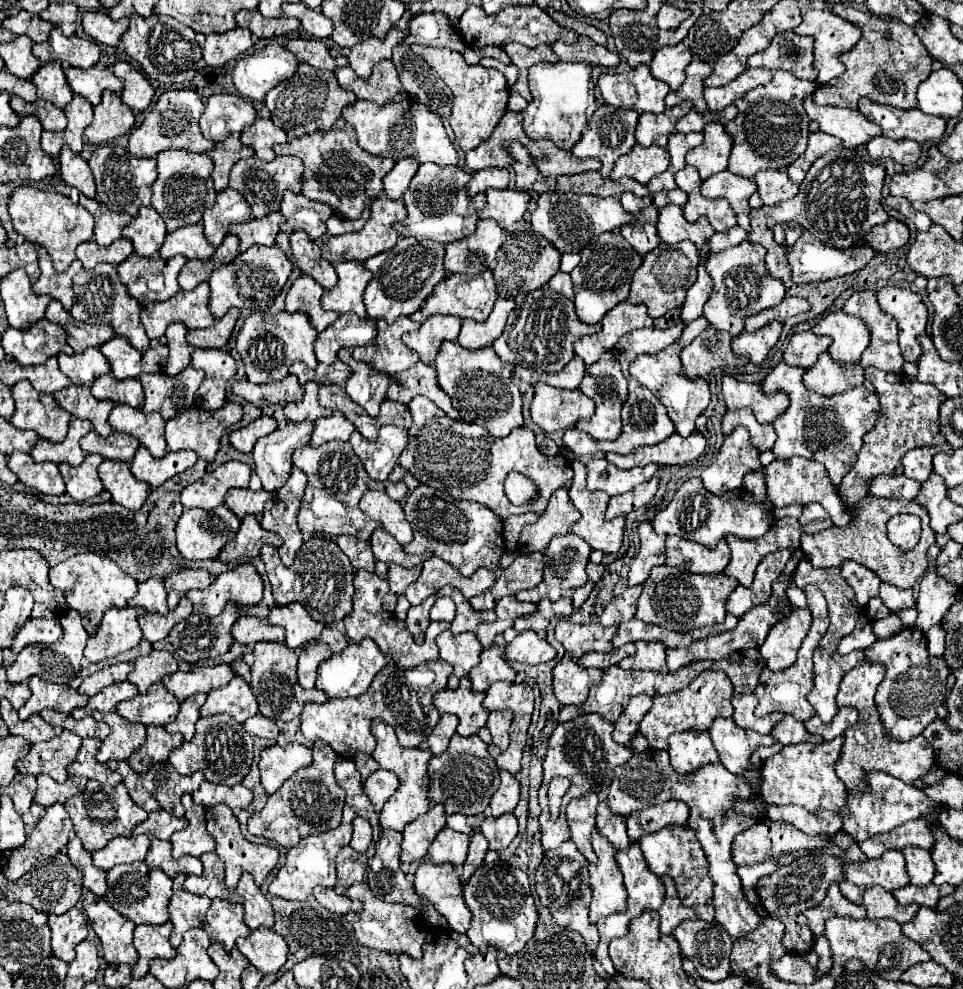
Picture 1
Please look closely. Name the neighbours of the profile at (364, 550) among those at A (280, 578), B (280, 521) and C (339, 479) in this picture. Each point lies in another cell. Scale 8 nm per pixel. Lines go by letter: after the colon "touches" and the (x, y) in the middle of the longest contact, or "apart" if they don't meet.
A: touches (344, 553)
B: apart
C: touches (352, 535)

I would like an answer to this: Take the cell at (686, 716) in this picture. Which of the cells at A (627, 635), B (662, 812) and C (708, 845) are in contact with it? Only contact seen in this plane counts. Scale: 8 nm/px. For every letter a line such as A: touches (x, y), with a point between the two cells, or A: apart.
A: apart
B: apart
C: touches (657, 749)

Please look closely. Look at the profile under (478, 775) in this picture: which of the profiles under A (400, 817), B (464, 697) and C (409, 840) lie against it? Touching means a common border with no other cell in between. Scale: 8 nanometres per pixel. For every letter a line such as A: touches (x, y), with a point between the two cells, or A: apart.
A: touches (429, 781)
B: touches (466, 735)
C: touches (443, 807)

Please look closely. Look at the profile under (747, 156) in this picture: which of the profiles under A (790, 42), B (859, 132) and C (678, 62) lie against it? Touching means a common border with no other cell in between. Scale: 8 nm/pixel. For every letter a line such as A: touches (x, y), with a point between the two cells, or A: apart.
A: touches (794, 76)
B: touches (804, 108)
C: apart

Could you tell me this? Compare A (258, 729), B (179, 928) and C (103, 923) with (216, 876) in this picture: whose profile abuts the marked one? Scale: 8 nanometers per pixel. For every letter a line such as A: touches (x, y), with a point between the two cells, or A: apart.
A: apart
B: touches (194, 893)
C: apart

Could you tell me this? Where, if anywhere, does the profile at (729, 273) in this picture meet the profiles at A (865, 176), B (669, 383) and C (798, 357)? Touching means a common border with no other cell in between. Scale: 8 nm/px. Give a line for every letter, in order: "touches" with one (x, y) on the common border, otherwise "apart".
A: touches (764, 260)
B: touches (706, 319)
C: apart

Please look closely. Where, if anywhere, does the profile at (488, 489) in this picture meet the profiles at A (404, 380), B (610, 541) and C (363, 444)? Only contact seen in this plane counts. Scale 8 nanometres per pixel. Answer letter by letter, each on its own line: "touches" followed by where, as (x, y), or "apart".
A: touches (436, 405)
B: touches (572, 470)
C: touches (404, 448)

